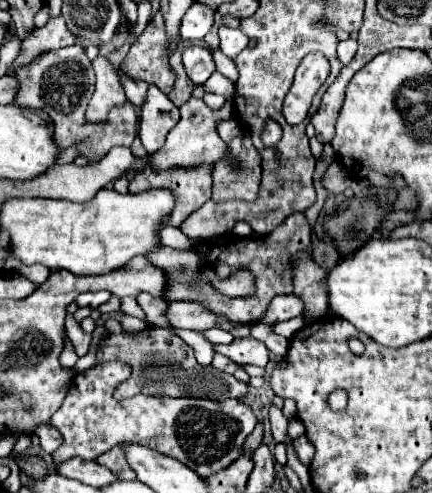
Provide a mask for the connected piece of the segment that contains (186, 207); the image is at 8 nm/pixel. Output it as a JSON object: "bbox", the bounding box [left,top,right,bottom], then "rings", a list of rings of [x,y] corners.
{"bbox":[129,165,211,227],"rings":[[[149,165],[129,183],[129,193],[141,193],[149,189],[169,189],[175,197],[175,209],[167,223],[179,227],[181,221],[211,199],[211,165],[199,165],[195,169],[173,167],[163,173],[153,171]]]}

